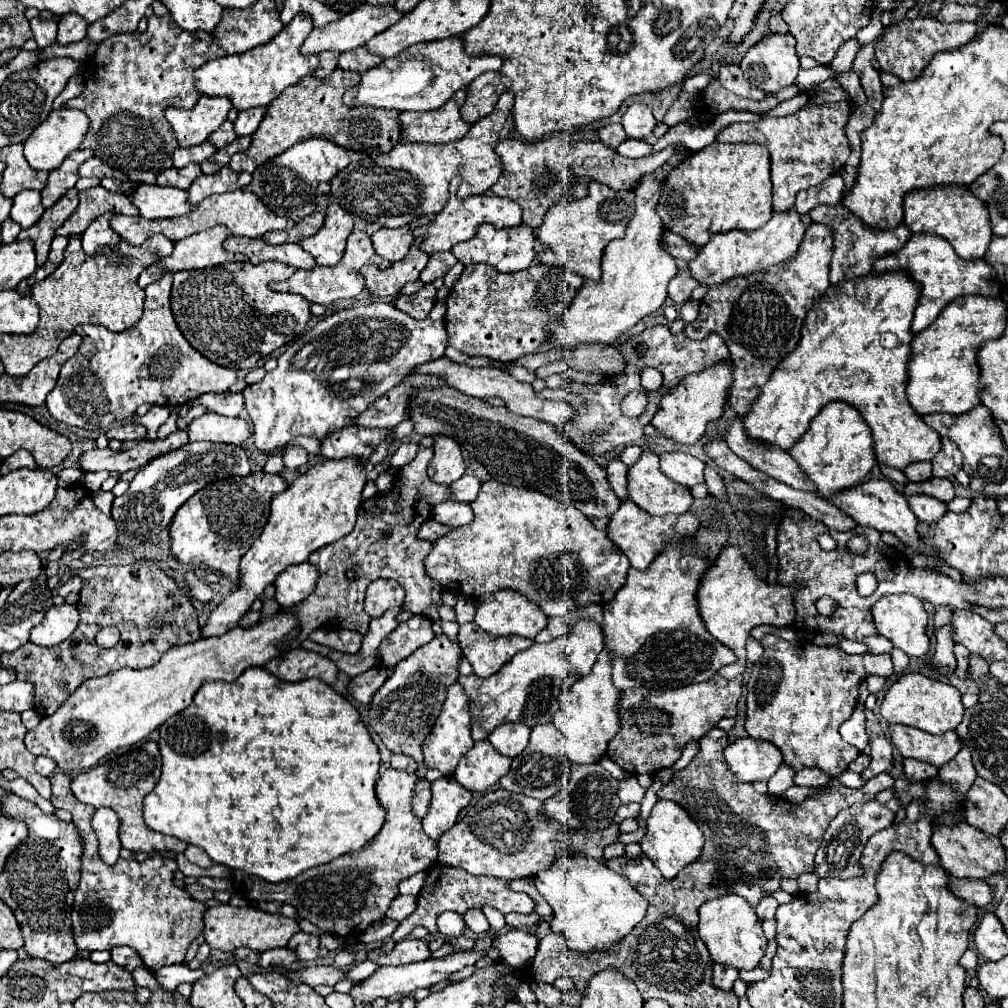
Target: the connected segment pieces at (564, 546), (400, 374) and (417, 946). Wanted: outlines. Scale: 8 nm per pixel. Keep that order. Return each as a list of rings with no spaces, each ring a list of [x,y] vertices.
[[[495,479],[481,485],[479,497],[471,503],[473,521],[449,531],[445,537],[433,543],[433,551],[425,559],[425,569],[443,591],[457,591],[467,597],[479,597],[501,589],[515,589],[529,601],[537,603],[545,615],[565,615],[575,605],[609,603],[613,595],[625,585],[629,559],[621,551],[613,549],[605,531],[593,527],[593,523],[577,511],[573,505],[547,497],[539,491],[525,487],[503,485]]]
[[[375,301],[365,307],[343,309],[327,319],[321,319],[313,329],[297,337],[281,355],[279,365],[269,371],[263,381],[247,385],[243,391],[245,407],[253,419],[255,445],[261,451],[273,451],[285,447],[299,435],[325,439],[329,431],[337,431],[347,425],[355,425],[355,419],[385,391],[401,383],[415,367],[439,359],[447,347],[447,331],[443,321],[411,319],[395,305],[387,301]]]
[[[403,939],[395,945],[391,953],[381,953],[381,949],[369,951],[369,959],[379,965],[405,965],[417,963],[431,957],[429,943],[425,939]]]

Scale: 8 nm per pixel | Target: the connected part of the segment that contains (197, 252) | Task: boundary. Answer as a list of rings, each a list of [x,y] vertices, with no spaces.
[[[215,225],[207,231],[195,233],[187,239],[181,239],[175,243],[175,249],[169,257],[161,259],[159,263],[153,263],[139,275],[139,287],[145,289],[147,285],[161,279],[163,273],[175,273],[175,271],[193,271],[193,269],[205,269],[213,265],[223,265],[231,261],[245,261],[245,255],[241,253],[229,253],[223,247],[223,241],[229,237],[229,231],[225,225]]]

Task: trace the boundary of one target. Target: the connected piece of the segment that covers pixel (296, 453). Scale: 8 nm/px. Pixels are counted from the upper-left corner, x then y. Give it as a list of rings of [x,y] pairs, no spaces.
[[[287,447],[283,461],[285,461],[285,467],[291,467],[291,469],[301,467],[307,463],[307,451],[303,447]]]

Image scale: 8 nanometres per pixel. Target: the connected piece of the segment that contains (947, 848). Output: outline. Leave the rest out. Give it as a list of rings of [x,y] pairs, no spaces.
[[[961,823],[955,827],[945,827],[945,825],[937,825],[933,827],[933,837],[931,837],[931,845],[939,855],[939,863],[941,867],[957,879],[987,879],[991,875],[997,873],[1005,873],[1005,851],[1003,845],[999,843],[999,839],[985,835],[981,831],[977,831],[975,827]]]

